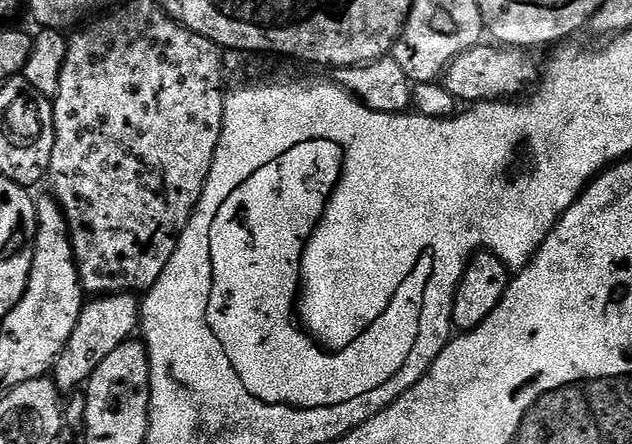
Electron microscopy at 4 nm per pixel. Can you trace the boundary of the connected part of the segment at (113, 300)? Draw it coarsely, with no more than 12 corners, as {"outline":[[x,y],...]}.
{"outline":[[135,293],[84,304],[55,361],[64,394],[141,325]]}

